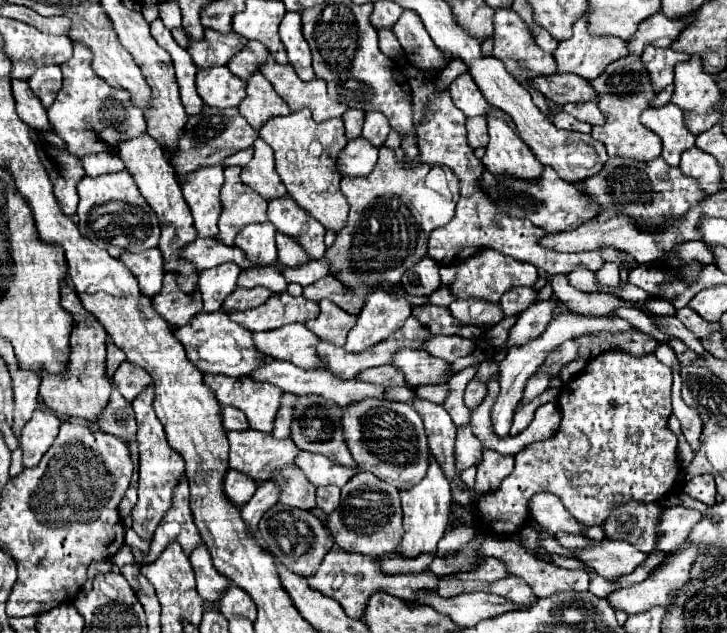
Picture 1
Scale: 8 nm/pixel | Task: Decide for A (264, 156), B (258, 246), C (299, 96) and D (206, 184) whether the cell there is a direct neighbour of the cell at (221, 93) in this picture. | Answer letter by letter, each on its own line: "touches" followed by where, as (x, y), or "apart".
A: apart
B: apart
C: apart
D: apart

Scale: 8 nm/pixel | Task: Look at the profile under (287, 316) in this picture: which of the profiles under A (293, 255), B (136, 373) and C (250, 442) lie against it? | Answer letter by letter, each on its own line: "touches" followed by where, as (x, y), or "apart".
A: apart
B: apart
C: apart

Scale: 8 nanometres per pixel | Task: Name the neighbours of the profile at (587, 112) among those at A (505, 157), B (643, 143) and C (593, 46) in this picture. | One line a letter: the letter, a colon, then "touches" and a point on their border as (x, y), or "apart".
A: apart
B: touches (601, 113)
C: apart

